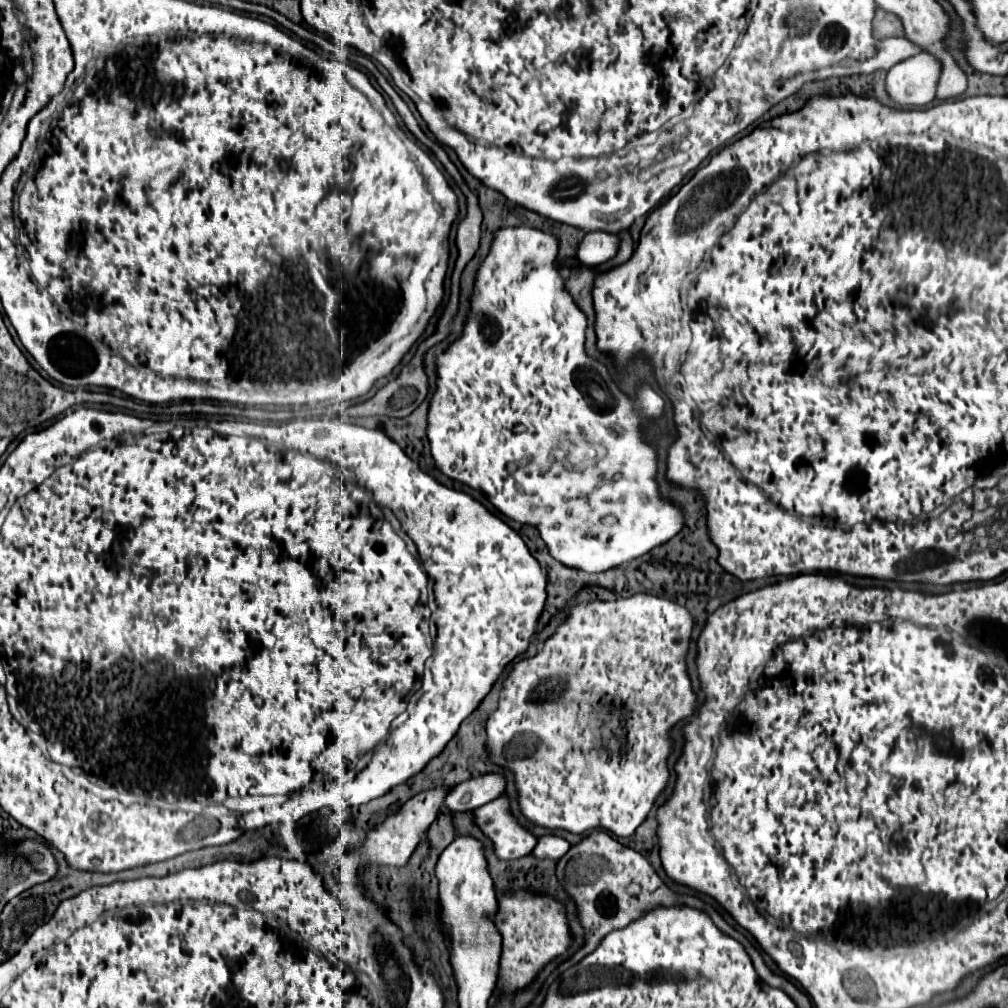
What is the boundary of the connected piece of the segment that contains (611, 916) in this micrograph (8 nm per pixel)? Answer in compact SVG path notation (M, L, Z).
M598 830L572 846L556 864L556 876L564 890L572 896L578 910L580 926L584 928L584 946L576 954L590 954L598 942L616 928L628 926L646 910L658 904L680 904L680 894L672 892L648 864L648 860L632 848L622 846L606 832Z

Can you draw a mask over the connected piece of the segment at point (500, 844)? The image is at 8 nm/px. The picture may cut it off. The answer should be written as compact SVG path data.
M500 796L474 812L474 824L494 844L494 854L500 860L514 860L528 856L536 846L536 838L522 828L510 814L508 798Z

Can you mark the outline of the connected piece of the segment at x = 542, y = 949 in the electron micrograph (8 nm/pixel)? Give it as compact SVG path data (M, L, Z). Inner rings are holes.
M524 890L516 894L504 894L500 898L498 914L494 922L502 934L502 958L498 984L504 992L520 990L530 984L536 974L556 956L560 956L570 946L570 932L566 924L566 914L562 904L554 898L538 898Z

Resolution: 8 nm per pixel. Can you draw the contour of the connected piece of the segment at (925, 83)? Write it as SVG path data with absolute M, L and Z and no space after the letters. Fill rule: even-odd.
M916 54L892 66L886 74L886 92L900 106L924 106L934 100L940 62L930 54Z

